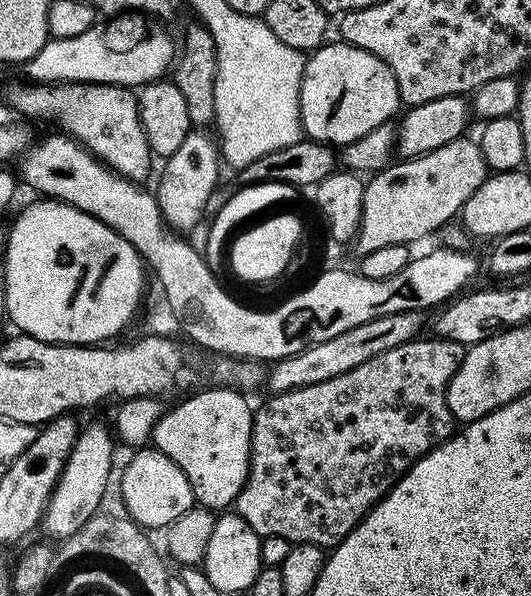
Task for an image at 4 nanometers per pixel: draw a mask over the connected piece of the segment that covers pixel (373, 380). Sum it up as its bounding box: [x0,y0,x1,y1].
[235,336,466,548]

